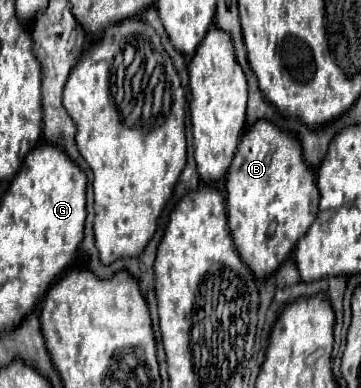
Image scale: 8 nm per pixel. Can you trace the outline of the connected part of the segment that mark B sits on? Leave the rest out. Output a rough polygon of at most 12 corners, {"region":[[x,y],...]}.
{"region":[[267,119],[239,141],[227,225],[269,277],[313,225],[299,139]]}

